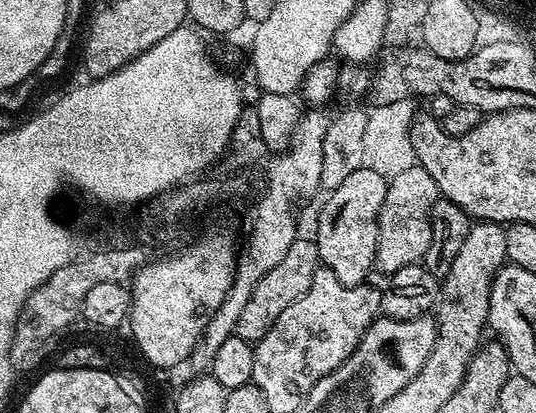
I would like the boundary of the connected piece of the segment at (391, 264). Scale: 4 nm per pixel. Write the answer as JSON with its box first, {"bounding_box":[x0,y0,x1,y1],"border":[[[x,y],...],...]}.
{"bounding_box":[374,163,440,275],"border":[[[418,163],[407,171],[388,180],[383,206],[379,208],[379,230],[375,244],[374,268],[390,275],[401,267],[418,265],[429,251],[431,238],[431,212],[433,203],[440,200],[437,183]]]}

